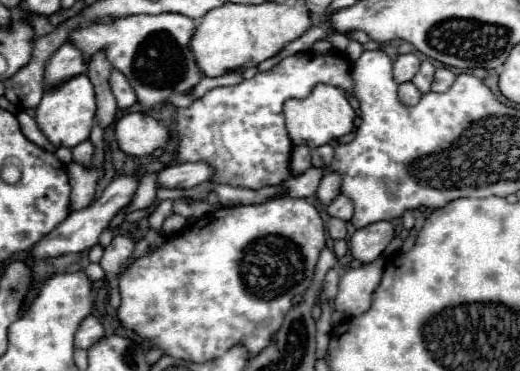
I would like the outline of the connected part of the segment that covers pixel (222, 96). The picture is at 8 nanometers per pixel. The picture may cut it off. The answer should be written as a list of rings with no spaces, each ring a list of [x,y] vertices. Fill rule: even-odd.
[[[336,49],[324,55],[312,55],[312,51],[296,53],[284,57],[270,71],[260,71],[252,79],[244,79],[234,87],[216,87],[208,91],[186,109],[176,111],[176,151],[172,163],[168,165],[204,161],[214,169],[210,179],[212,183],[226,183],[244,189],[284,183],[290,175],[288,159],[292,153],[292,141],[284,125],[282,105],[286,99],[308,97],[318,83],[334,85],[352,93],[352,65],[346,53]],[[270,139],[272,149],[268,149]]]

